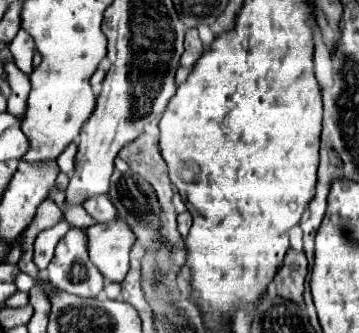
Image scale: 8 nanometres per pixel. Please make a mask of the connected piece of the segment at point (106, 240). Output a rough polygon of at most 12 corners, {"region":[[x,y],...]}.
{"region":[[125,220],[87,230],[89,256],[107,282],[129,270],[135,234]]}

